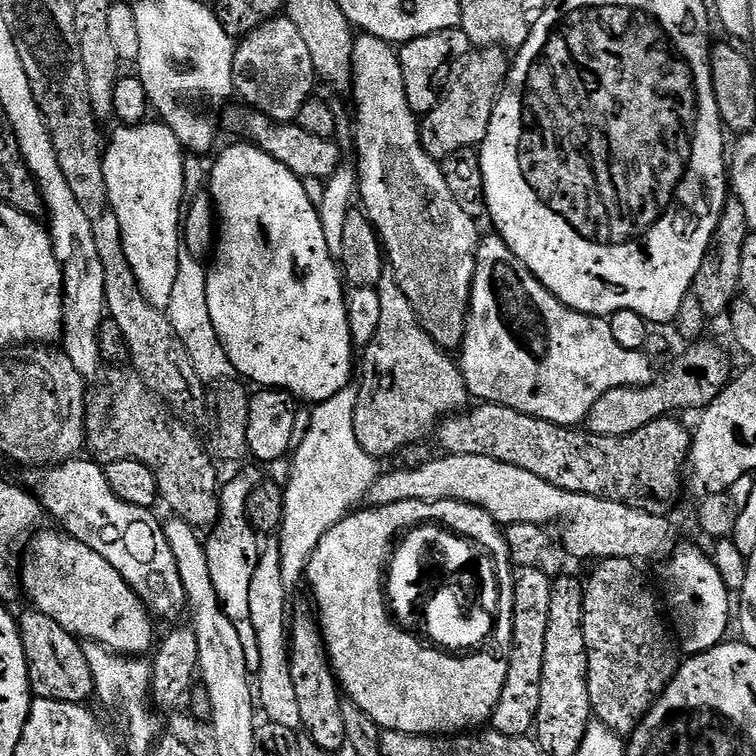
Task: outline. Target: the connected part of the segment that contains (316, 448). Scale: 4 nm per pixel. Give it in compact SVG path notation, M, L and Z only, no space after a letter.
M356 386L338 390L338 394L334 394L329 400L319 401L313 407L316 409L308 420L308 429L305 432L303 429L291 453L292 473L288 476L288 484L283 485L284 527L278 536L282 554L282 582L289 594L295 593L295 588L305 583L308 559L314 554L318 542L322 542L324 535L359 505L356 504L359 500L363 501L367 497L370 486L382 471L381 461L375 456L366 454L366 450L358 446L358 434L354 434L354 406L357 402L358 387Z

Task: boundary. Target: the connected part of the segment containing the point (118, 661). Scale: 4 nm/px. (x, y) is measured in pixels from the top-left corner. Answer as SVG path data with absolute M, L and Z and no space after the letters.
M85 641L83 653L86 655L86 662L90 665L90 672L94 675L95 699L104 704L113 704L116 708L124 705L124 716L128 719L128 740L132 743L134 751L147 753L162 732L159 722L156 721L157 713L150 707L151 663L141 657L127 657L111 652L96 641Z

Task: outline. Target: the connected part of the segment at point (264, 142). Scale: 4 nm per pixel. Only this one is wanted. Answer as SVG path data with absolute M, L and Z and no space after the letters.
M239 107L225 110L225 130L233 132L236 135L233 137L243 138L245 141L255 144L263 152L270 154L270 158L282 162L286 166L286 170L290 170L301 180L318 178L325 181L329 176L335 174L337 168L341 167L340 152L342 152L342 148L335 139L318 138L316 135L302 130L302 126L298 126L294 122L279 124L277 120L271 120L266 114L256 111L254 108Z

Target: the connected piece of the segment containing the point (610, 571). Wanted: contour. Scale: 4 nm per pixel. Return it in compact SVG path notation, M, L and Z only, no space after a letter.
M611 556L609 560L599 561L593 568L596 569L589 574L588 580L586 579L586 583L584 584L584 633L586 634L586 654L588 655L588 693L590 694L590 706L592 707L593 717L599 723L605 724L622 738L627 738L644 721L644 715L656 705L660 695L666 690L668 683L676 677L676 671L680 669L682 663L682 656L678 651L678 644L674 639L673 629L670 627L670 624L664 621L664 616L660 613L660 604L662 608L661 597L660 600L656 597L655 590L648 585L647 578L640 573L641 565L637 561Z

